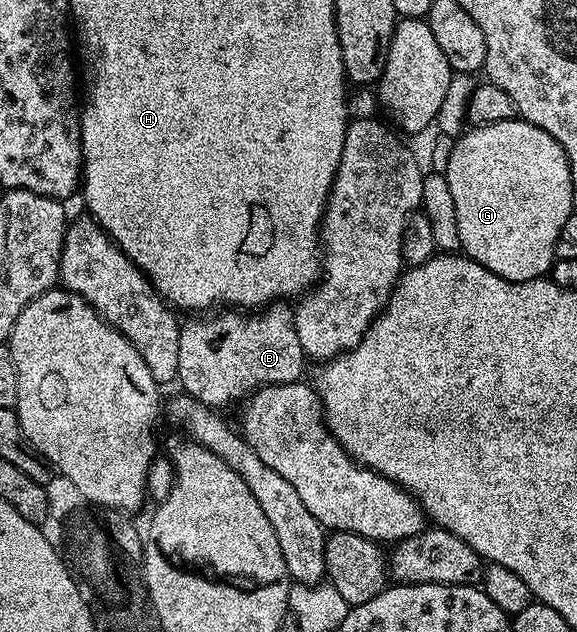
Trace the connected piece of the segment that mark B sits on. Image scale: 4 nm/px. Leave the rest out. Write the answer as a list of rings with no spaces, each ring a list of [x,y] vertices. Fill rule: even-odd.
[[[277,301],[269,303],[263,309],[253,310],[251,313],[245,313],[240,309],[224,309],[219,313],[204,313],[199,317],[192,317],[189,323],[185,322],[180,329],[180,344],[178,345],[178,373],[176,374],[179,386],[183,394],[194,397],[202,405],[211,407],[213,409],[224,409],[220,407],[228,407],[231,403],[239,404],[241,400],[257,391],[260,387],[269,387],[270,385],[278,385],[279,383],[295,383],[301,378],[300,375],[304,371],[304,363],[306,364],[306,356],[302,349],[302,341],[298,341],[298,329],[294,329],[294,317],[296,316],[295,310],[289,306],[287,302]]]

